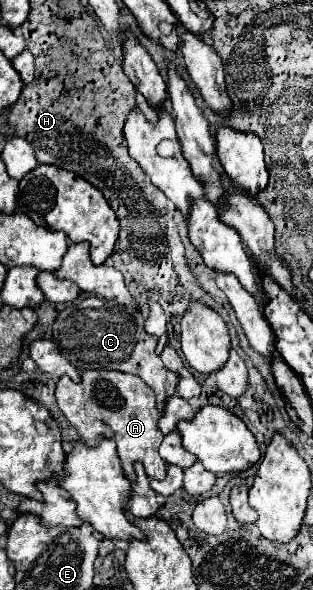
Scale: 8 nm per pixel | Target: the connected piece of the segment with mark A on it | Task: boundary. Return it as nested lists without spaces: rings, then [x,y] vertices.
[[[84,370],[80,382],[72,382],[68,376],[62,376],[56,384],[56,402],[70,424],[76,426],[80,438],[90,446],[102,438],[116,440],[122,470],[130,482],[134,478],[134,462],[142,462],[150,478],[164,478],[166,462],[158,454],[160,438],[164,438],[164,434],[156,426],[160,412],[152,390],[148,390],[140,378],[116,370]]]

